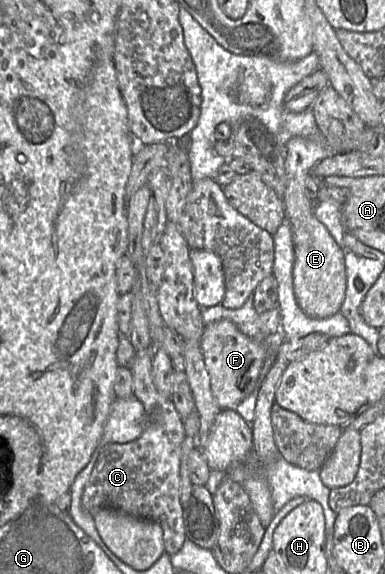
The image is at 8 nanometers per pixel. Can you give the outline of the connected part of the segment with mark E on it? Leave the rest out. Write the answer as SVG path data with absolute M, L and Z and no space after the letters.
M293 137L286 144L286 173L287 188L283 196L285 220L290 224L294 243L295 261L293 267L293 288L298 306L310 318L324 319L340 313L346 291L346 268L344 255L326 227L314 215L312 202L305 194L307 176L312 173L313 167L323 159L334 154L329 146L322 146L304 137Z

